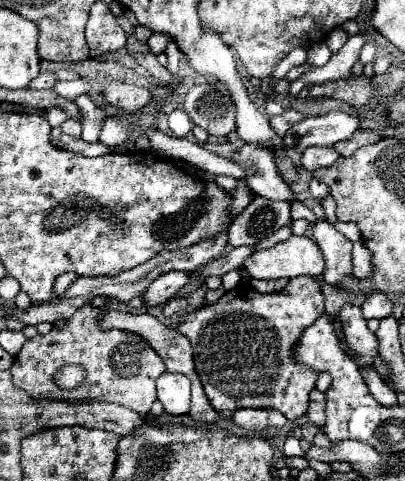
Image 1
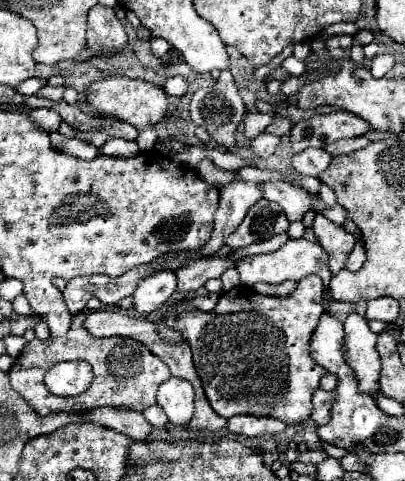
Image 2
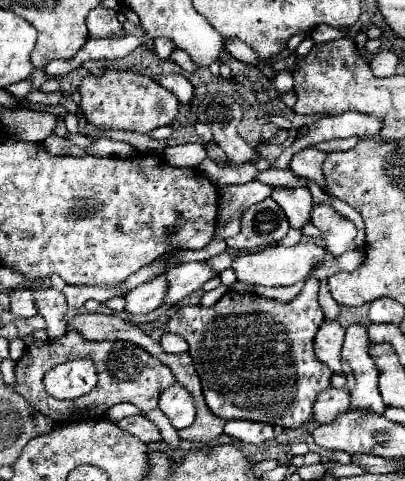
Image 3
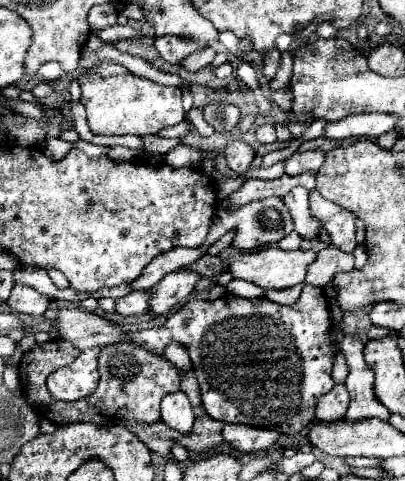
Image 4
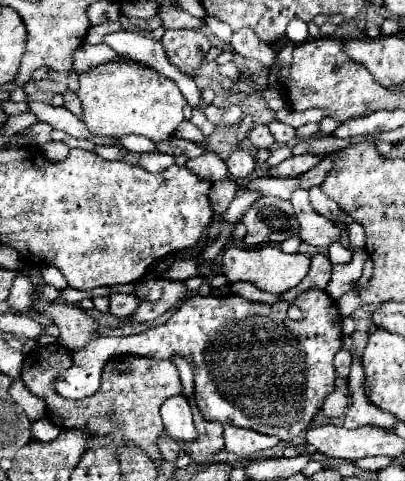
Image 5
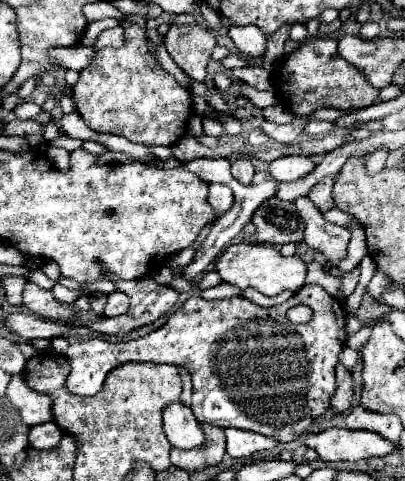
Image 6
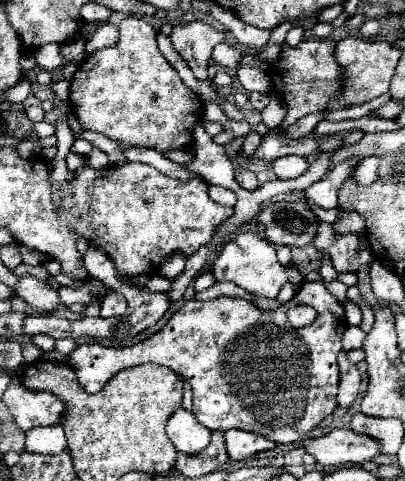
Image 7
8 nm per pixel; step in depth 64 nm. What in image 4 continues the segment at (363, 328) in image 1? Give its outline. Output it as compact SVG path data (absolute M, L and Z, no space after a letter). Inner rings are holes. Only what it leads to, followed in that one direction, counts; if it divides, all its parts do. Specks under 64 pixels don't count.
M350 336L350 342L342 342L340 352L348 364L346 388L350 392L350 408L346 412L346 420L362 420L362 418L380 418L388 420L388 408L376 400L372 392L372 368L368 368L364 360L364 340L360 336Z

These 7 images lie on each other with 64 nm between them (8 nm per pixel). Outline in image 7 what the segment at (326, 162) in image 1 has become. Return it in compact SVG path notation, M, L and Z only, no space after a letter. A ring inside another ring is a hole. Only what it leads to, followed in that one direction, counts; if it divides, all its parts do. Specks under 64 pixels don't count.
M284 156L272 162L272 170L280 180L290 180L290 178L298 178L302 176L306 170L310 168L306 158L300 156Z

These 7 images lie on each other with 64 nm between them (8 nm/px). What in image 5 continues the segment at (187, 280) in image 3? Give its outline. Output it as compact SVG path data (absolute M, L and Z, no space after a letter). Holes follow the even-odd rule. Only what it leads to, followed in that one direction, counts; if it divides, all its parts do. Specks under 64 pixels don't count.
M154 278L146 280L138 290L136 296L140 298L140 306L132 318L136 322L152 322L162 316L166 310L174 308L180 300L186 298L186 280L168 280L168 278Z

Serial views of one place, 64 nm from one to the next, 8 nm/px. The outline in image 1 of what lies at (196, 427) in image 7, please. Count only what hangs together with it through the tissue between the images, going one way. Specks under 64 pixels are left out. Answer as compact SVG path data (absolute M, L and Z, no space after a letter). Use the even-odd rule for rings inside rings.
M164 372L156 380L158 400L168 414L188 414L190 408L190 380L180 374Z

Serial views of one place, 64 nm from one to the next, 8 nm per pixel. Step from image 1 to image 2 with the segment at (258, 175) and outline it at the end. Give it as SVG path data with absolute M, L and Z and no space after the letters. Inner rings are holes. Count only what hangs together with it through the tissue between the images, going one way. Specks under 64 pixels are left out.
M262 134L256 140L252 140L252 146L250 148L252 148L252 152L256 156L268 158L268 156L274 154L274 150L276 150L278 144L280 144L280 138L278 136L274 136L274 134ZM268 180L268 182L260 182L258 188L262 190L266 200L278 202L284 208L290 222L300 220L304 216L304 212L310 210L310 196L304 190L300 190L288 182Z

